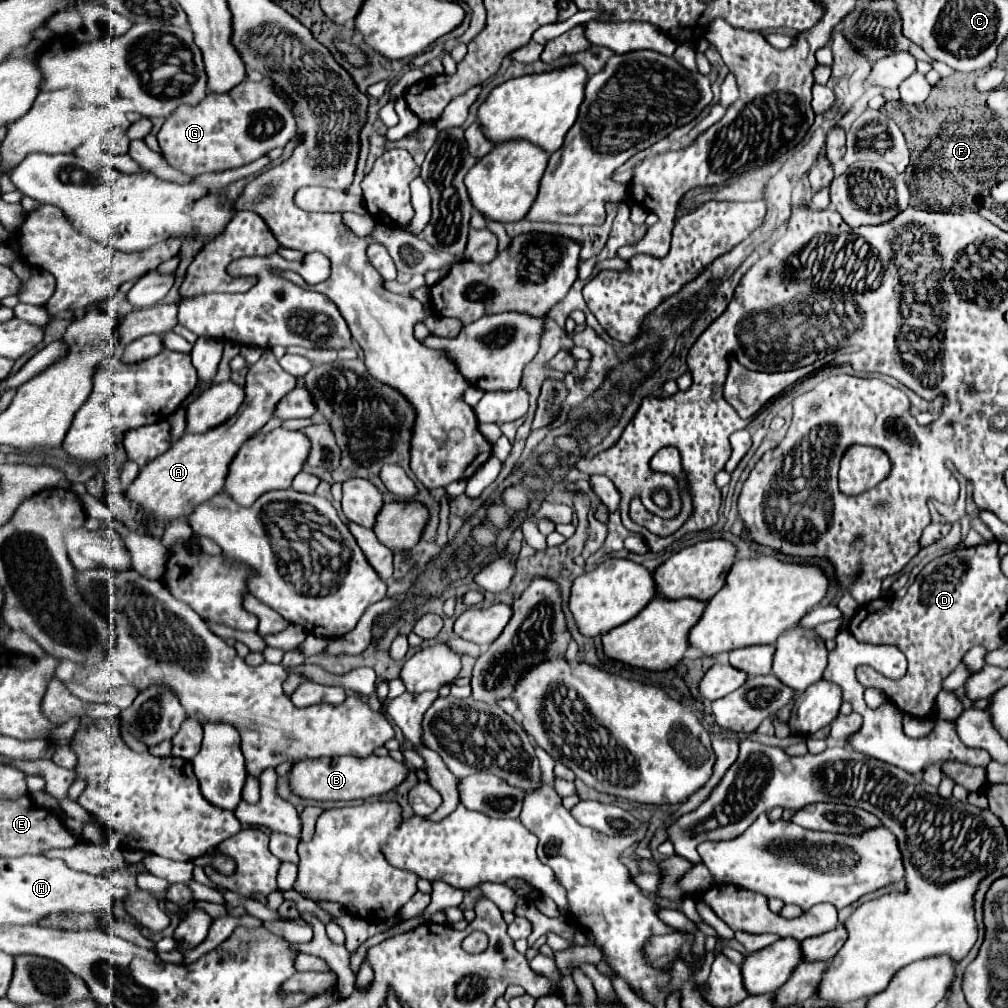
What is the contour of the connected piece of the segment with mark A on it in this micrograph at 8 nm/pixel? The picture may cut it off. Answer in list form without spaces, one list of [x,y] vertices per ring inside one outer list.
[[[264,349],[262,357],[258,363],[250,365],[248,375],[246,375],[246,397],[244,403],[240,405],[238,413],[228,419],[226,423],[218,425],[216,429],[210,429],[202,435],[194,433],[184,433],[168,453],[162,453],[152,461],[150,465],[142,467],[142,473],[136,477],[136,481],[126,489],[128,497],[146,509],[148,513],[152,511],[156,521],[150,525],[150,531],[160,539],[166,521],[170,519],[180,519],[188,515],[196,505],[202,501],[208,501],[220,489],[224,487],[224,481],[228,477],[228,467],[232,459],[236,457],[238,449],[242,447],[244,441],[254,437],[274,415],[278,401],[288,395],[296,387],[296,377],[286,373],[274,353],[270,349]]]

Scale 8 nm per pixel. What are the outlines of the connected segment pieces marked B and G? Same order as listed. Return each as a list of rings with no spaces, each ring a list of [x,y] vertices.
[[[390,755],[386,757],[332,757],[332,759],[308,759],[300,761],[290,771],[290,787],[302,799],[314,801],[354,801],[368,799],[374,795],[384,795],[394,787],[402,785],[410,773],[410,767],[402,761],[394,761]]]
[[[244,81],[230,93],[208,93],[196,107],[180,105],[164,121],[158,143],[168,165],[196,177],[252,163],[274,147],[284,147],[296,133],[296,119],[284,97],[280,97],[272,85]]]

